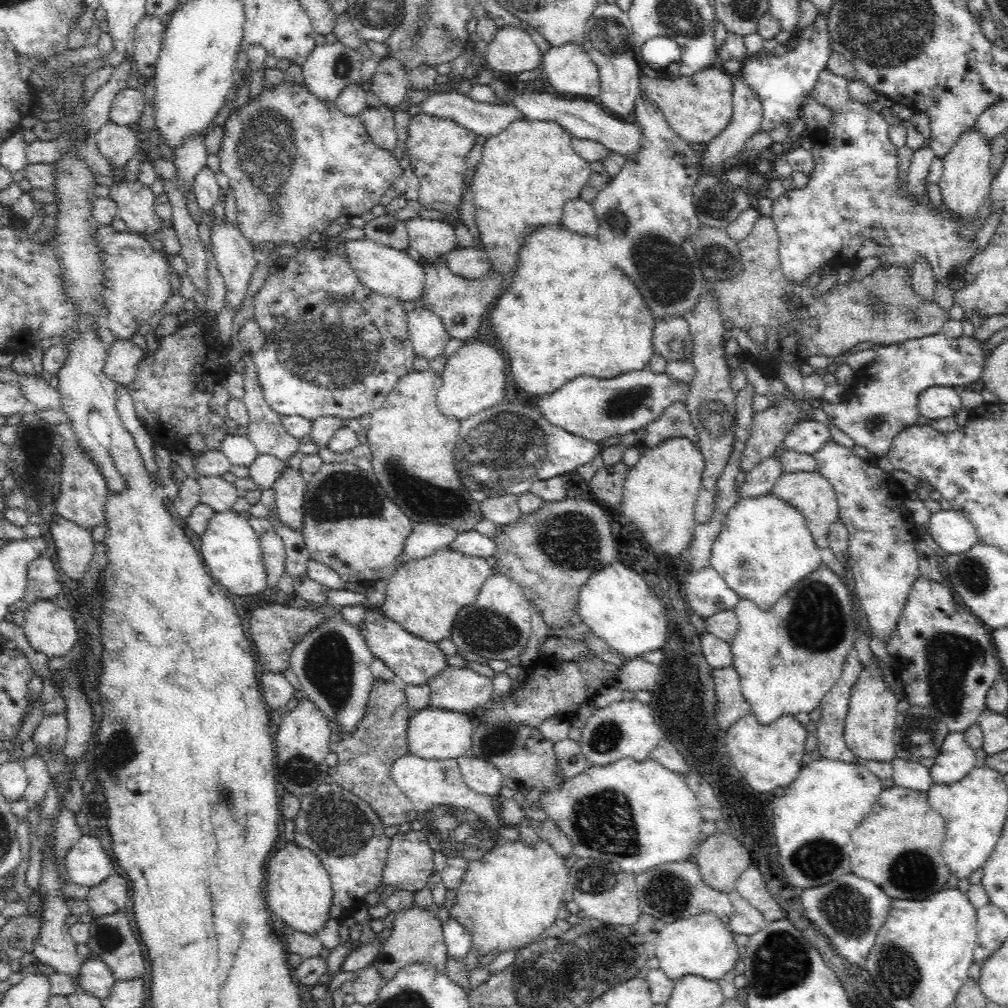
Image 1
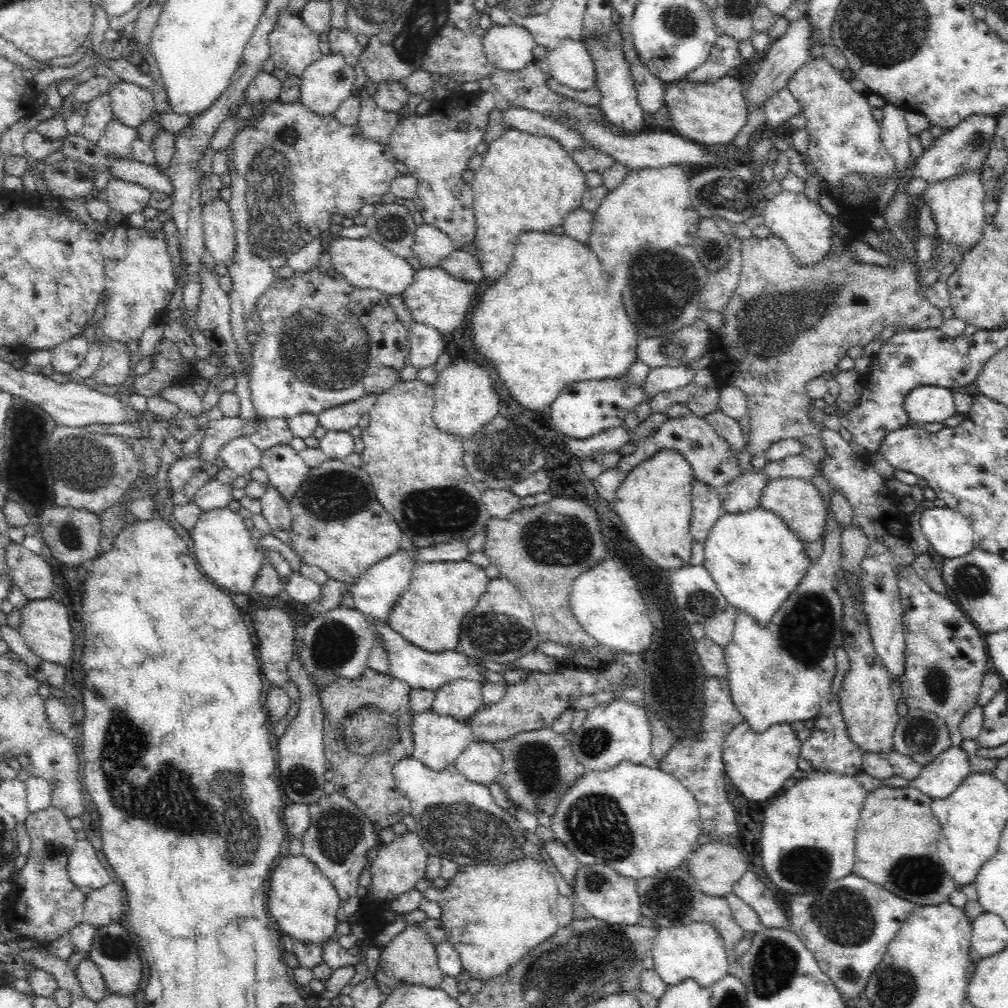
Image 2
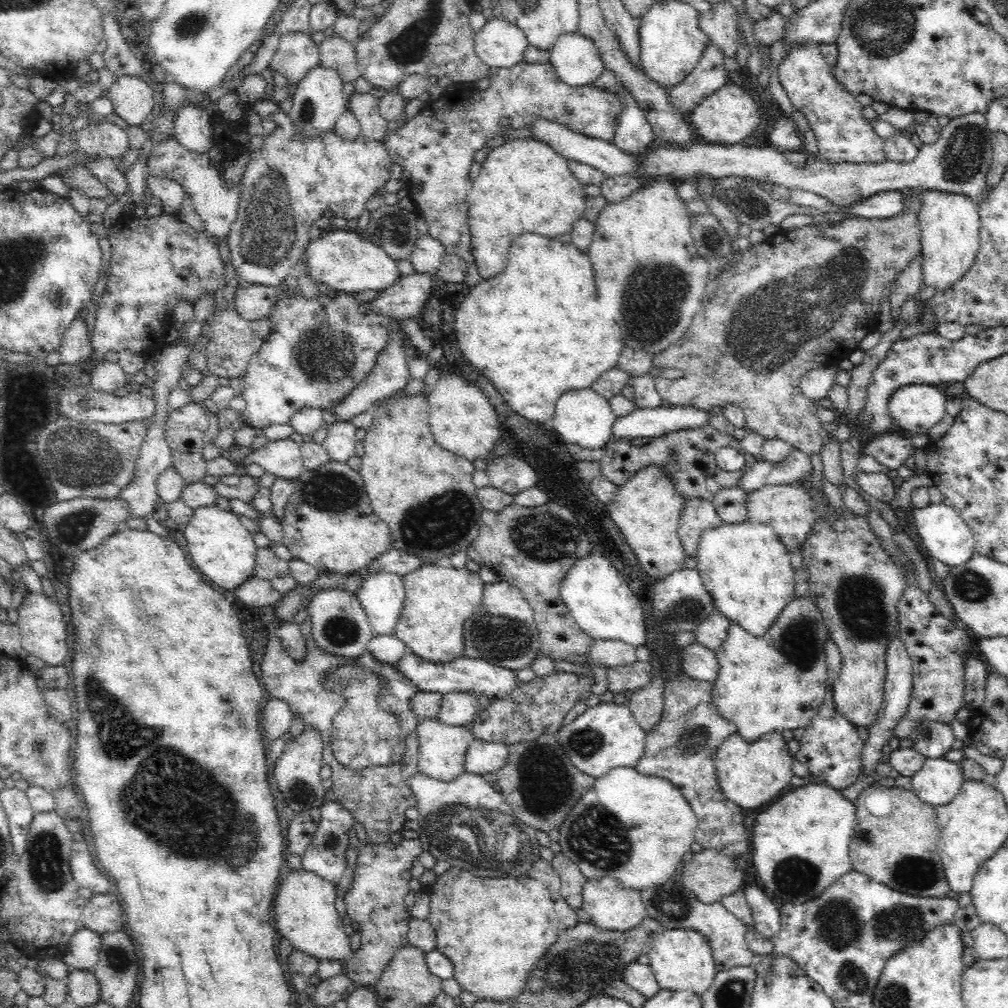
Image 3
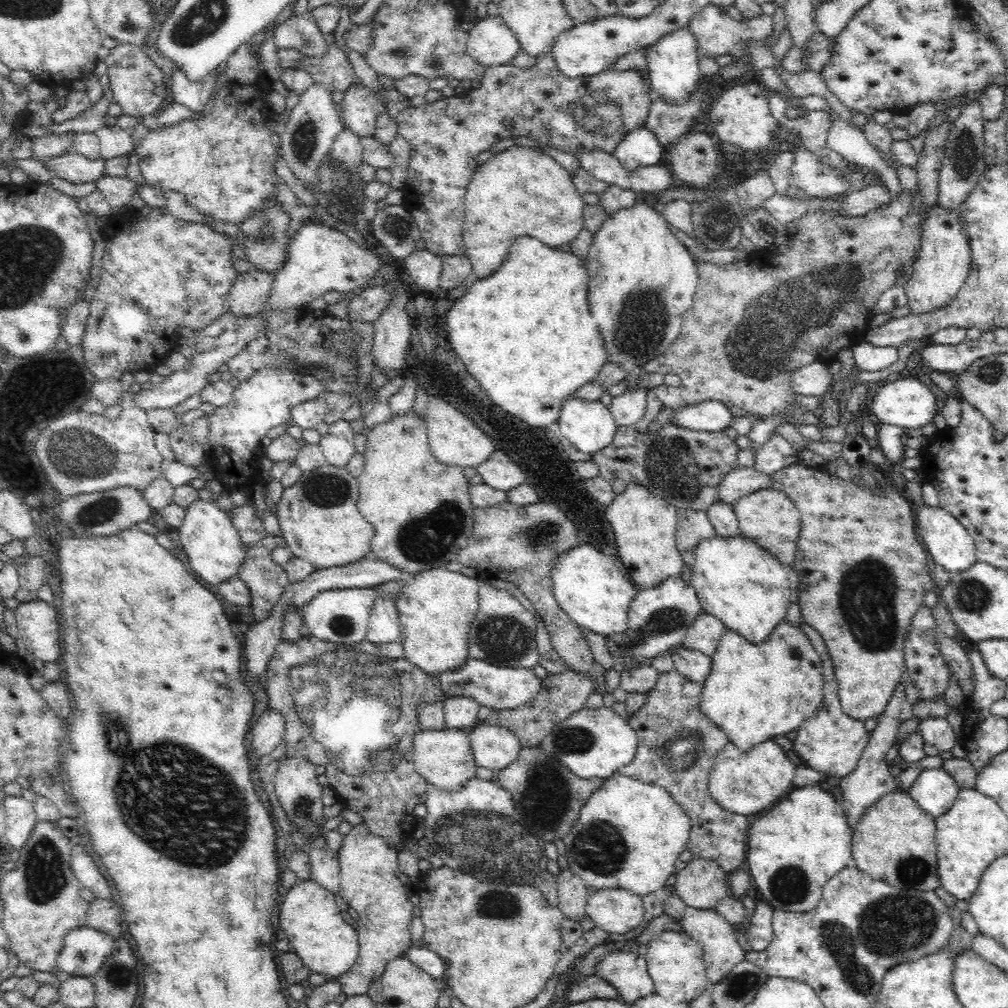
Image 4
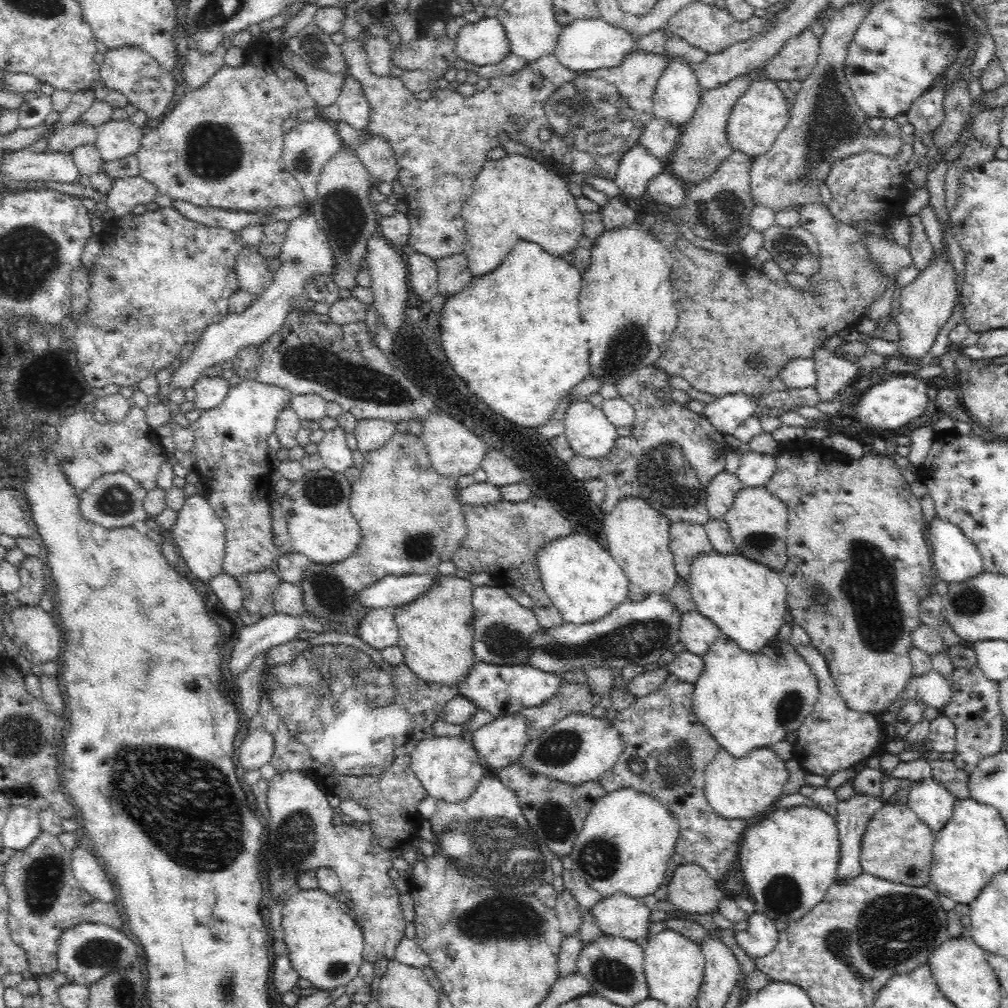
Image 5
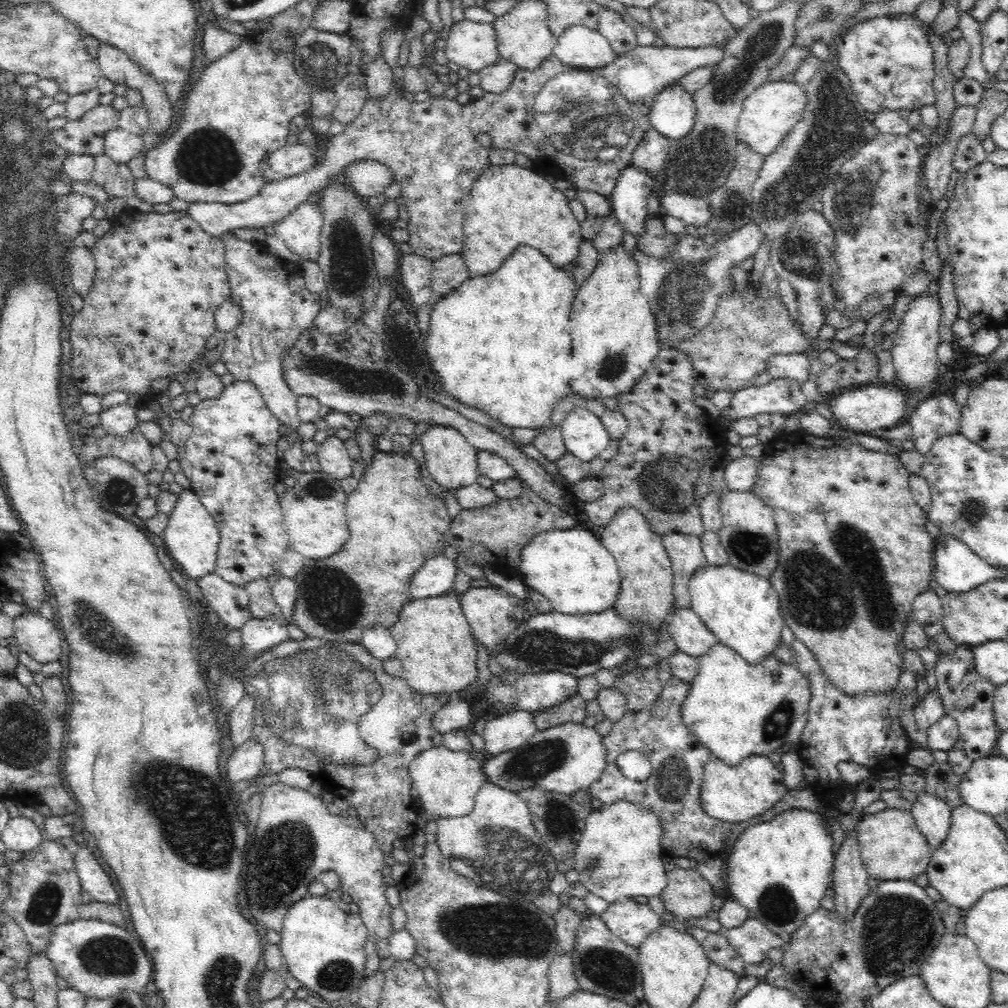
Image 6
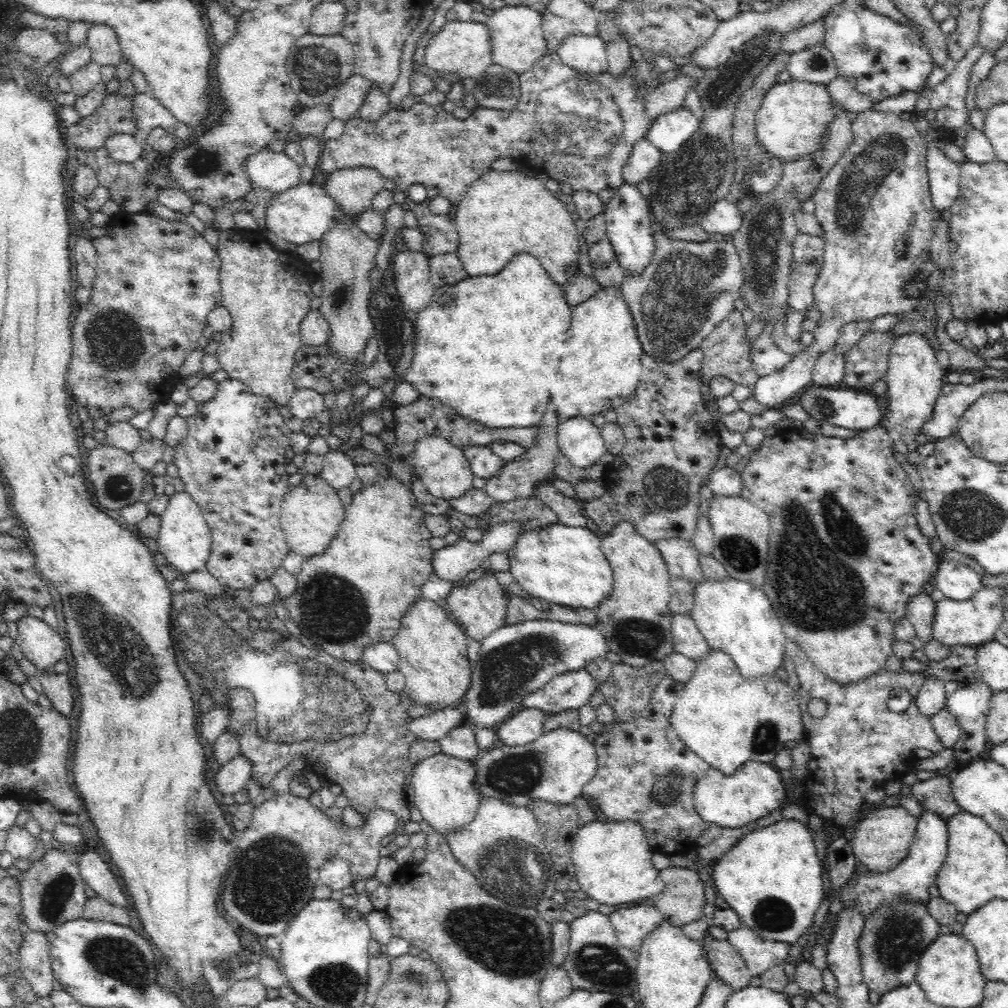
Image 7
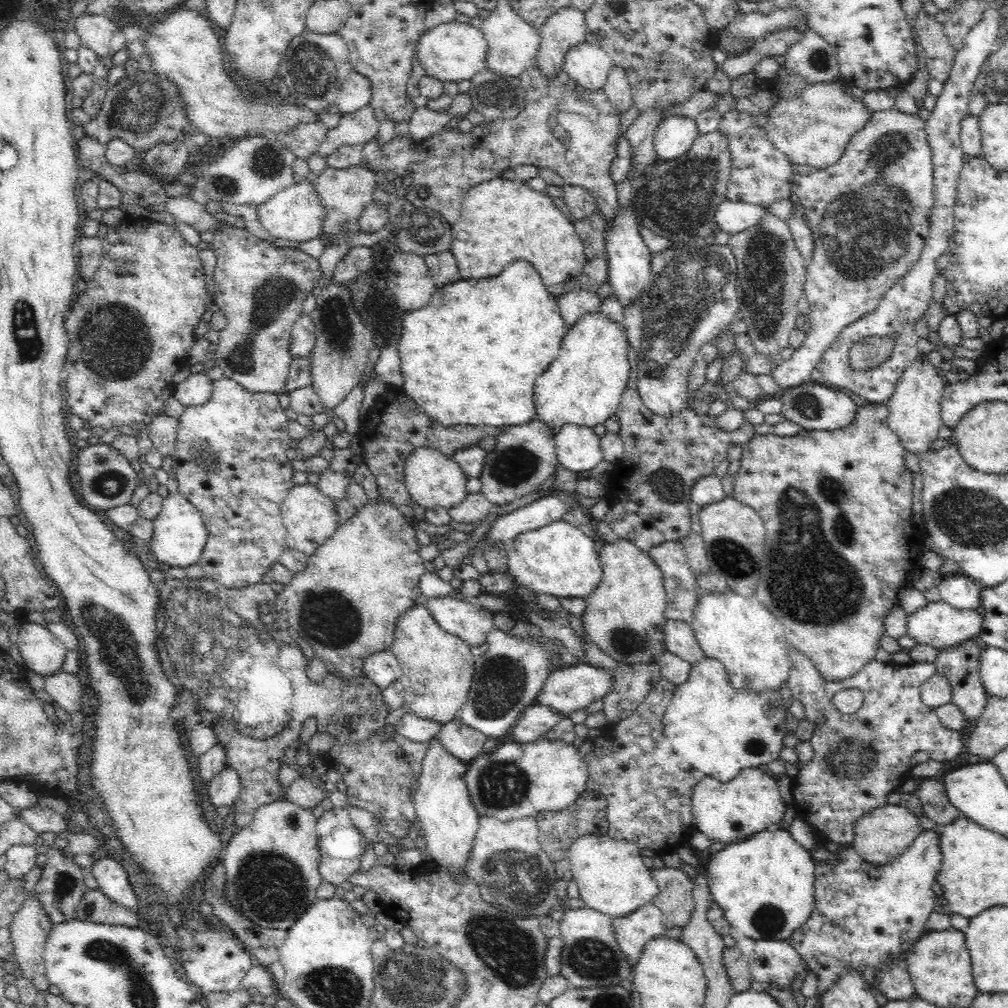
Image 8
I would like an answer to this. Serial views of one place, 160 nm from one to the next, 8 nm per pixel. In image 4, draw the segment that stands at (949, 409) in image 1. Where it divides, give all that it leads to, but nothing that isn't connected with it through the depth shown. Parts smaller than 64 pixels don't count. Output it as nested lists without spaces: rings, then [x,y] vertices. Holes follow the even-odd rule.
[[[896,378],[878,390],[870,404],[870,413],[879,424],[907,431],[924,426],[938,412],[936,398],[924,383],[916,378]]]

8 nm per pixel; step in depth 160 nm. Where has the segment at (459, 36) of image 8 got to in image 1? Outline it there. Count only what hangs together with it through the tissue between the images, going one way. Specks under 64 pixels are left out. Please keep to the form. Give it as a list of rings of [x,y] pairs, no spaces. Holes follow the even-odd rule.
[[[502,27],[494,39],[483,46],[486,68],[518,74],[534,70],[543,62],[538,46],[524,29]]]

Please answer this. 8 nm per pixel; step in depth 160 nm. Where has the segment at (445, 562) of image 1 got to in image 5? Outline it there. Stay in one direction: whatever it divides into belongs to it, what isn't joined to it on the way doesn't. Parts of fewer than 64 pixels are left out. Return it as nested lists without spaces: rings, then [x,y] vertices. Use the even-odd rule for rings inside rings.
[[[444,575],[410,604],[391,609],[398,627],[397,648],[403,654],[405,665],[422,681],[457,686],[476,664],[471,600],[474,587],[470,579]]]

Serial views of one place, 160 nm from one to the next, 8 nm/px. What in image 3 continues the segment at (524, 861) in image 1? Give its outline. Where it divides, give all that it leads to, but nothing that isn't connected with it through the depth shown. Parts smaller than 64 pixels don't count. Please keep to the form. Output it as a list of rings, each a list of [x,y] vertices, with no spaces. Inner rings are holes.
[[[449,867],[441,876],[437,876],[436,882],[427,888],[427,892],[430,895],[430,916],[426,920],[430,922],[435,931],[435,948],[450,959],[453,968],[453,978],[458,981],[462,991],[474,995],[478,1000],[505,1001],[506,999],[520,996],[526,990],[526,986],[530,982],[532,974],[534,974],[535,966],[545,957],[546,952],[556,942],[558,928],[562,926],[555,912],[554,901],[550,898],[549,891],[544,884],[533,880],[529,876],[520,876],[518,878],[513,876],[479,878],[466,870]]]

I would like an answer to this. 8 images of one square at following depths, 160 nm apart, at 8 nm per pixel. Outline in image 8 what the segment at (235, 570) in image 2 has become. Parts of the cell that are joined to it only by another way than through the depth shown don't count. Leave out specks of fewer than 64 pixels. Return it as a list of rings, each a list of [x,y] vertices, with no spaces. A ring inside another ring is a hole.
[[[180,493],[169,494],[163,500],[161,512],[152,520],[151,552],[160,562],[169,564],[176,573],[181,573],[187,566],[198,562],[202,548],[206,544],[206,527],[198,510],[183,498]]]

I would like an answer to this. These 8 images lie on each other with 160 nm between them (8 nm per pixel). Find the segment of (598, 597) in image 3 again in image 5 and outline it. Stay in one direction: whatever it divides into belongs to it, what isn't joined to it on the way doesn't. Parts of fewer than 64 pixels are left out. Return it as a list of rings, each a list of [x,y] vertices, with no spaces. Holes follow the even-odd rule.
[[[574,531],[573,534],[562,536],[544,544],[537,553],[538,571],[544,592],[550,597],[550,605],[558,609],[561,618],[572,624],[584,624],[596,622],[602,616],[606,616],[610,610],[614,610],[618,604],[627,600],[628,579],[618,563],[612,558],[608,550],[598,542],[594,542],[590,536]]]

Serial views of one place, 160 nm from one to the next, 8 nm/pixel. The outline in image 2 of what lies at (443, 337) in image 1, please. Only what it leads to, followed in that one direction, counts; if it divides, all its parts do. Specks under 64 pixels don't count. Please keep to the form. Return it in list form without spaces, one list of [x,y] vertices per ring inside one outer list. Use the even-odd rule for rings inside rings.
[[[412,321],[409,325],[408,358],[412,368],[420,371],[424,368],[433,368],[438,357],[444,351],[442,333],[430,325]]]

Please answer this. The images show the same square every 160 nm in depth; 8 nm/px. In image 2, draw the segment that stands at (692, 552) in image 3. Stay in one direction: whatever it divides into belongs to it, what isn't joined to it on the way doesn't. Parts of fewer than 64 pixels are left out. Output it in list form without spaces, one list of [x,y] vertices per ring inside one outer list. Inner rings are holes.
[[[693,481],[691,497],[691,508],[693,508],[691,512],[693,514],[690,515],[688,530],[692,542],[696,541],[702,544],[706,540],[710,528],[727,513],[724,511],[717,489],[706,485],[706,483]]]

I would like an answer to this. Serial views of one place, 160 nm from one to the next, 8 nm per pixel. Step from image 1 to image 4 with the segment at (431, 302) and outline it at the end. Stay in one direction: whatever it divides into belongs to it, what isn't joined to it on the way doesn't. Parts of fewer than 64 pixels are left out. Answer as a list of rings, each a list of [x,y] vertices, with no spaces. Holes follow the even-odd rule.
[[[377,285],[364,288],[348,300],[346,318],[348,317],[348,320],[358,320],[358,322],[373,323],[378,320],[380,312],[386,308],[390,298],[392,298],[392,293],[388,291],[388,287]]]

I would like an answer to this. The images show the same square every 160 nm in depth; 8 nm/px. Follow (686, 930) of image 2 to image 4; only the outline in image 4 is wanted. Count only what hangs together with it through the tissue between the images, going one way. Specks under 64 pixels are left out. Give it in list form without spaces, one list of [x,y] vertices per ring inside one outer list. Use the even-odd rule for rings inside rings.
[[[664,931],[657,934],[649,942],[648,952],[645,955],[647,971],[654,984],[654,991],[659,996],[670,998],[681,994],[686,1002],[698,998],[708,989],[709,981],[705,974],[702,947],[696,943],[685,931]]]

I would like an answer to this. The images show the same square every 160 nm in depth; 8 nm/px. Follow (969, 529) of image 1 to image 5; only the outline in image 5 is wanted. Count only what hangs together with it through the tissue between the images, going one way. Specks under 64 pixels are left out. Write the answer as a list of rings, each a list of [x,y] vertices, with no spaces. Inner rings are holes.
[[[938,519],[928,524],[927,541],[932,546],[936,579],[949,584],[967,581],[983,573],[983,560],[974,543],[956,525]]]

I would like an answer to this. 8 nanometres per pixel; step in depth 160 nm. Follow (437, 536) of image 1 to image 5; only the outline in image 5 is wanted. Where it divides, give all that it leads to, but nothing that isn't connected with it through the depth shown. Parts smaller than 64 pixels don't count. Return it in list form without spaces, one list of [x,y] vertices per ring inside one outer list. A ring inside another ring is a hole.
[[[377,608],[368,612],[356,634],[378,651],[397,646],[399,642],[398,627],[390,609]]]

